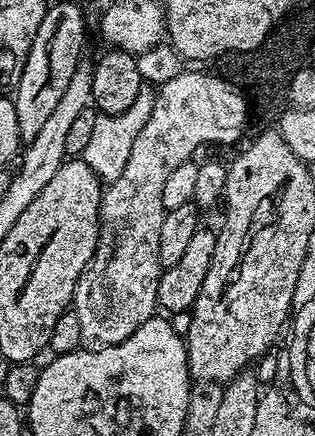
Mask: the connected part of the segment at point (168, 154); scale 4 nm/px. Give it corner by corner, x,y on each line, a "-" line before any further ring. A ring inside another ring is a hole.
183,70
172,81
158,85
157,95
155,97
155,105
149,114
149,122
145,122
145,126
141,130
141,134
137,134
137,142
133,142
133,151
129,154
129,162
125,162
125,170
121,170
121,178
110,181
103,191
103,201
99,207
99,245
95,251
87,269
83,272
83,277
79,280
79,284
75,287
75,298
73,301
73,311
77,314
77,318
81,318
81,334
84,341
91,346
106,346
108,344
120,344
125,342
125,338
129,338
137,330
137,326
141,326
146,320
152,319
156,315
159,299
157,298
157,286
161,269
159,267
159,247
161,246
161,222
163,221
163,213
165,211
161,202
161,190
165,187
165,182
169,178
169,174
173,174
173,170
177,170
177,166
185,163
186,160
192,159
193,152
197,151
202,144
231,144
235,139
243,136
243,126
248,123
248,111
244,105
240,104
239,98
231,93
227,85
221,83
222,77
210,72
189,72

